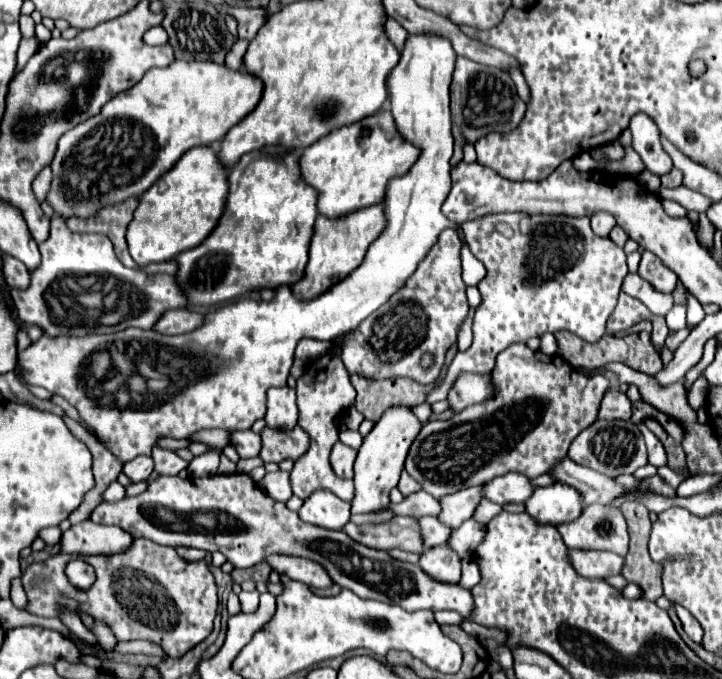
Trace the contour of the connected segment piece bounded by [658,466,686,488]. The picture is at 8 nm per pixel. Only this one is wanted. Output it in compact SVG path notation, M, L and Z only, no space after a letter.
M662 466L662 468L658 468L658 474L670 484L670 486L674 486L674 488L678 488L678 484L686 478L686 474L678 474L678 472L674 472L674 470L670 470L668 466Z

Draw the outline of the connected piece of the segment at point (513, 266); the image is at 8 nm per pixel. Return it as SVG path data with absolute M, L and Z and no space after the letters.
M494 214L482 216L482 220L470 220L462 224L470 252L486 266L486 278L478 284L482 294L482 304L476 308L472 332L474 342L468 350L458 352L448 366L444 382L434 388L426 402L446 400L456 376L460 372L490 374L498 352L514 342L526 342L528 338L542 336L546 332L568 330L586 342L596 342L606 332L606 320L612 314L622 282L628 274L626 254L610 238L600 238L592 232L590 220L586 216L528 216L528 214Z

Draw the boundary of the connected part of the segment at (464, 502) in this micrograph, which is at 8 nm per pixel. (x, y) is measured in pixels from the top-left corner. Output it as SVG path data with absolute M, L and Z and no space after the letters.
M474 486L474 488L466 488L460 490L456 494L444 496L442 502L442 512L440 512L440 520L444 524L448 524L450 528L458 528L464 520L472 518L472 512L478 508L480 500L484 496L480 496L480 488L482 486Z

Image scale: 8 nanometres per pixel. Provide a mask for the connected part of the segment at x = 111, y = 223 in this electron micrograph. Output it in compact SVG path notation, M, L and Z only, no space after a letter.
M138 198L136 200L124 200L124 204L114 204L112 208L100 208L96 216L90 216L88 220L66 220L68 228L72 232L98 232L104 234L112 240L114 250L118 252L118 260L128 266L128 268L138 268L128 254L128 244L126 244L126 228L132 222L132 214L138 208Z

